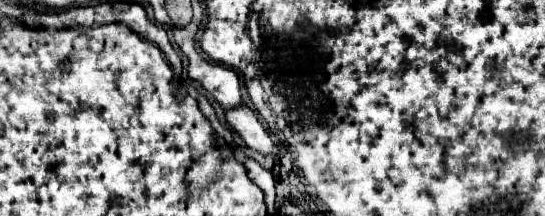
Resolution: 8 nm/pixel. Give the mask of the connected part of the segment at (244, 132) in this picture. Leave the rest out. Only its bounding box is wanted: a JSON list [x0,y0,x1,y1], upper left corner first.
[225,104,279,156]

